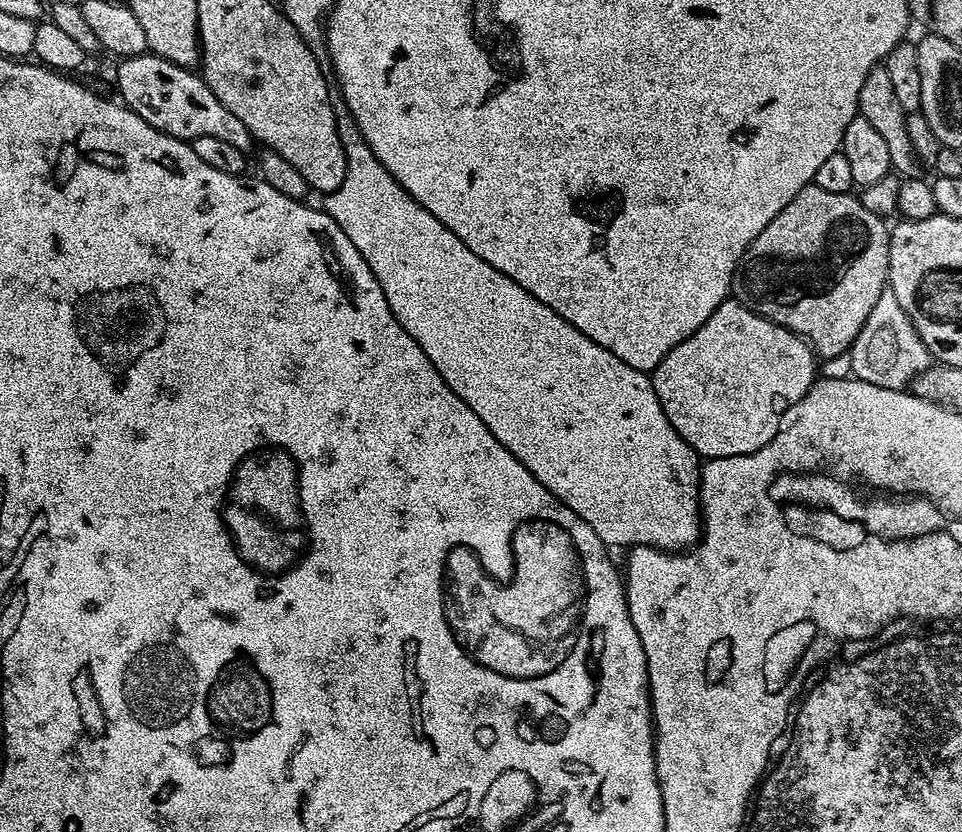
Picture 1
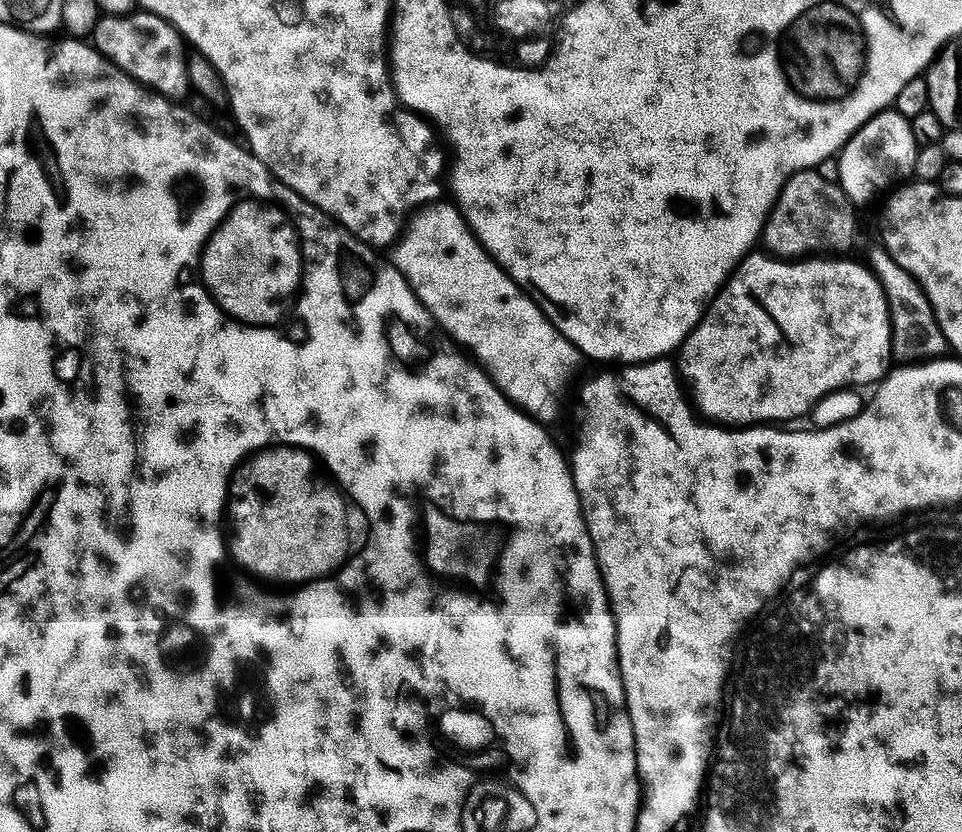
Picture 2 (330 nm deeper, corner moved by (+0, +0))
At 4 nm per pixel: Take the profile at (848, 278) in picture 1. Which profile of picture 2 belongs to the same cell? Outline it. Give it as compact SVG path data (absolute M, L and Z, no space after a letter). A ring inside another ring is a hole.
M814 170L795 172L782 186L764 224L762 244L777 258L808 258L813 254L844 254L856 240L856 212L839 183L826 182Z

